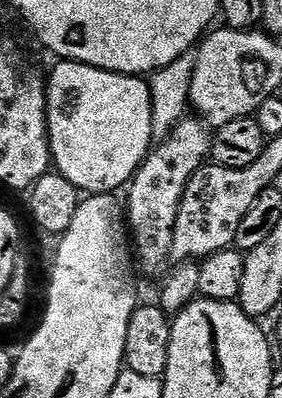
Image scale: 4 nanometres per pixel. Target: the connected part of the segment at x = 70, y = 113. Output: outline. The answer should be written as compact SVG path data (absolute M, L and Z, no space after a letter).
M70 61L56 62L56 67L52 69L51 76L48 74L45 79L47 89L47 132L51 142L51 158L53 167L60 175L64 175L73 186L79 188L83 193L115 193L120 189L126 188L130 184L131 177L135 170L142 165L153 147L153 105L151 104L150 82L146 78L137 75L122 75L113 73L105 69L90 67L84 63L73 63Z

